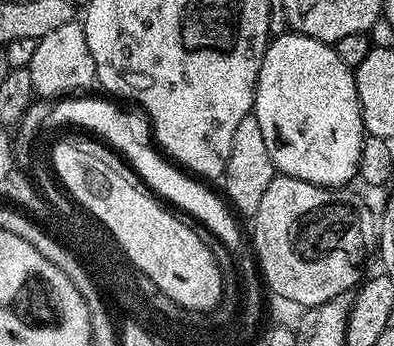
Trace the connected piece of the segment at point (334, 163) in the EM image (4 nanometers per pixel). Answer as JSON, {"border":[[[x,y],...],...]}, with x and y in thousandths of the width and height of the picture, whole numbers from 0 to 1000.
{"border":[[[761,95],[731,98],[713,101],[706,113],[703,104],[685,110],[683,136],[673,145],[673,162],[668,165],[668,188],[657,199],[657,234],[652,237],[652,266],[647,269],[647,292],[642,295],[637,327],[657,350],[657,373],[668,373],[668,410],[678,416],[678,442],[688,442],[693,480],[711,503],[736,506],[759,523],[797,529],[812,540],[873,543],[886,535],[893,517],[904,520],[909,514],[916,491],[916,434],[929,393],[911,280],[906,277],[906,249],[896,231],[898,208],[881,188],[871,188],[871,176],[860,176],[853,133]]]}

